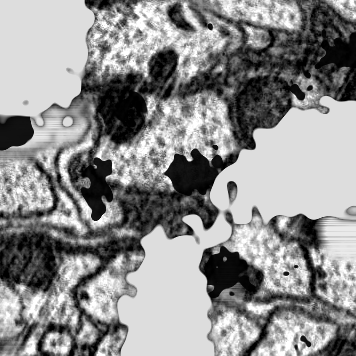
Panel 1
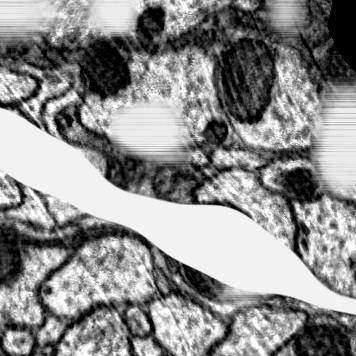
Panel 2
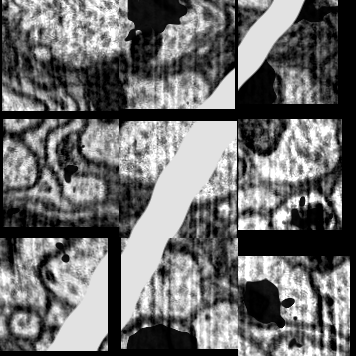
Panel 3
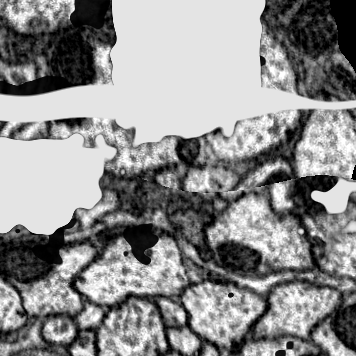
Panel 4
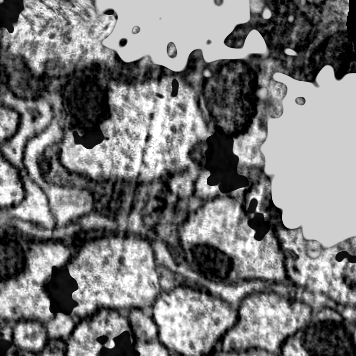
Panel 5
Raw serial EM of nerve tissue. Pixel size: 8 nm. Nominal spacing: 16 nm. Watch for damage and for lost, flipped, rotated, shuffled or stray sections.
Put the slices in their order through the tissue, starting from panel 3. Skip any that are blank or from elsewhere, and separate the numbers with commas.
3, 1, 2, 5, 4

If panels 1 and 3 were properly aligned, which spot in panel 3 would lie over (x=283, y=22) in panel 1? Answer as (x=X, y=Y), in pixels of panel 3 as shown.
(x=253, y=0)

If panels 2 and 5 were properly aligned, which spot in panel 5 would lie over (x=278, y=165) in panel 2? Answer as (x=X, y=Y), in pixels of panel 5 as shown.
(x=263, y=186)

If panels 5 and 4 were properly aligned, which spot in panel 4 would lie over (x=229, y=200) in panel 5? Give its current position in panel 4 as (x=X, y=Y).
(x=253, y=197)

